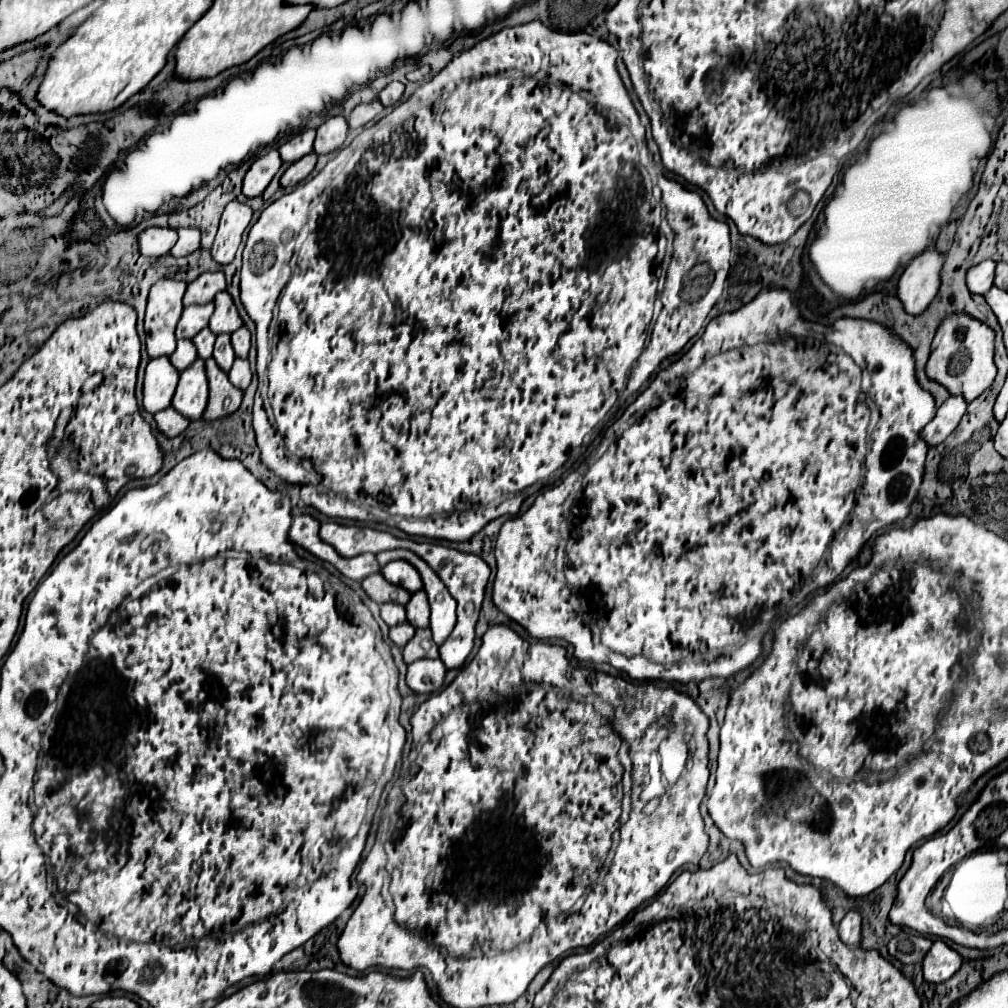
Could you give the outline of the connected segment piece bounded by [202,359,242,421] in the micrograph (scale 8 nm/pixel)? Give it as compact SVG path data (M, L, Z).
M206 359L206 375L210 383L210 399L202 417L206 421L214 421L234 413L240 407L242 391L228 381L228 375L214 363L214 359Z

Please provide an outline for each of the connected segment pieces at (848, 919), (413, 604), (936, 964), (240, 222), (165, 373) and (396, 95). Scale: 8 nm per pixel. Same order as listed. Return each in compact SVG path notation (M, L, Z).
M848 911L844 915L844 919L840 921L840 927L838 927L840 939L846 945L858 945L860 943L860 925L862 925L860 913L858 911Z
M420 589L418 593L412 593L412 599L406 605L406 615L408 615L408 623L414 627L428 627L430 623L430 603L428 603L428 595L424 589Z
M936 941L924 957L924 981L942 983L950 979L962 965L962 957L946 943Z
M232 201L226 205L222 219L220 219L218 235L212 245L212 257L218 263L226 265L234 259L236 249L242 239L242 233L250 225L250 219L252 219L252 207L248 207L246 203Z
M168 357L150 359L144 377L144 409L148 413L158 413L170 407L172 395L178 385L178 371Z
M392 81L380 91L378 99L384 103L384 107L390 107L390 105L396 105L402 99L402 95L404 95L404 83Z

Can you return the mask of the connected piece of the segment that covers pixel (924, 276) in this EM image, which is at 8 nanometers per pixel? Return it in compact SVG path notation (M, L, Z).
M932 247L930 251L924 251L912 259L904 269L898 281L898 297L902 297L902 303L910 315L920 315L936 297L942 281L944 261L946 255Z

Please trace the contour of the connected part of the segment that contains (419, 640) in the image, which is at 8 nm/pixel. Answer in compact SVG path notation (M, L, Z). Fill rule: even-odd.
M416 629L416 635L408 641L408 645L402 649L404 661L410 665L418 659L434 659L438 657L438 645L432 641L430 629Z

